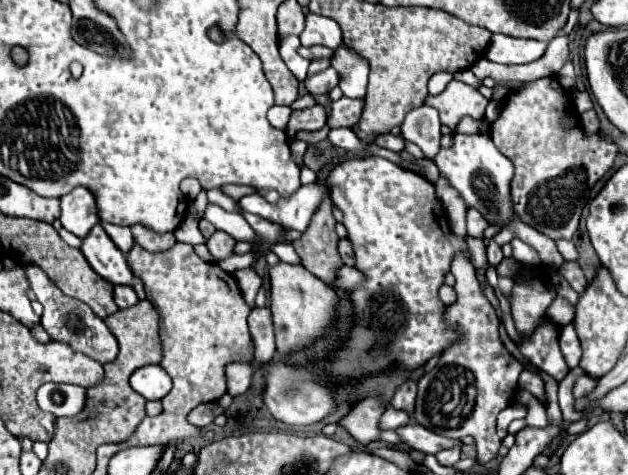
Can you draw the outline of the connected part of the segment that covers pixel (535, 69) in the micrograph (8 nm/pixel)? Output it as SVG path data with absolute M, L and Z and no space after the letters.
M558 36L548 44L540 60L530 62L526 66L502 66L486 58L480 58L476 64L472 64L470 70L480 80L484 80L486 76L492 76L498 82L506 82L506 80L532 82L532 80L556 74L564 66L564 62L568 62L568 36Z

